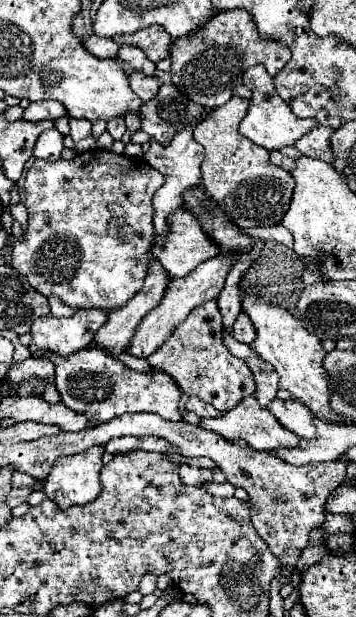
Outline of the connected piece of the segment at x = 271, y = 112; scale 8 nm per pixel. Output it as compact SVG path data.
M262 64L252 66L244 74L244 86L252 92L252 100L250 100L250 108L244 116L244 120L240 122L240 134L250 138L254 144L264 146L266 150L278 150L282 146L290 146L294 140L304 136L304 132L308 132L310 128L314 128L318 124L312 118L302 120L290 112L286 102L276 94L274 84L272 84L272 76L268 74L268 70Z

